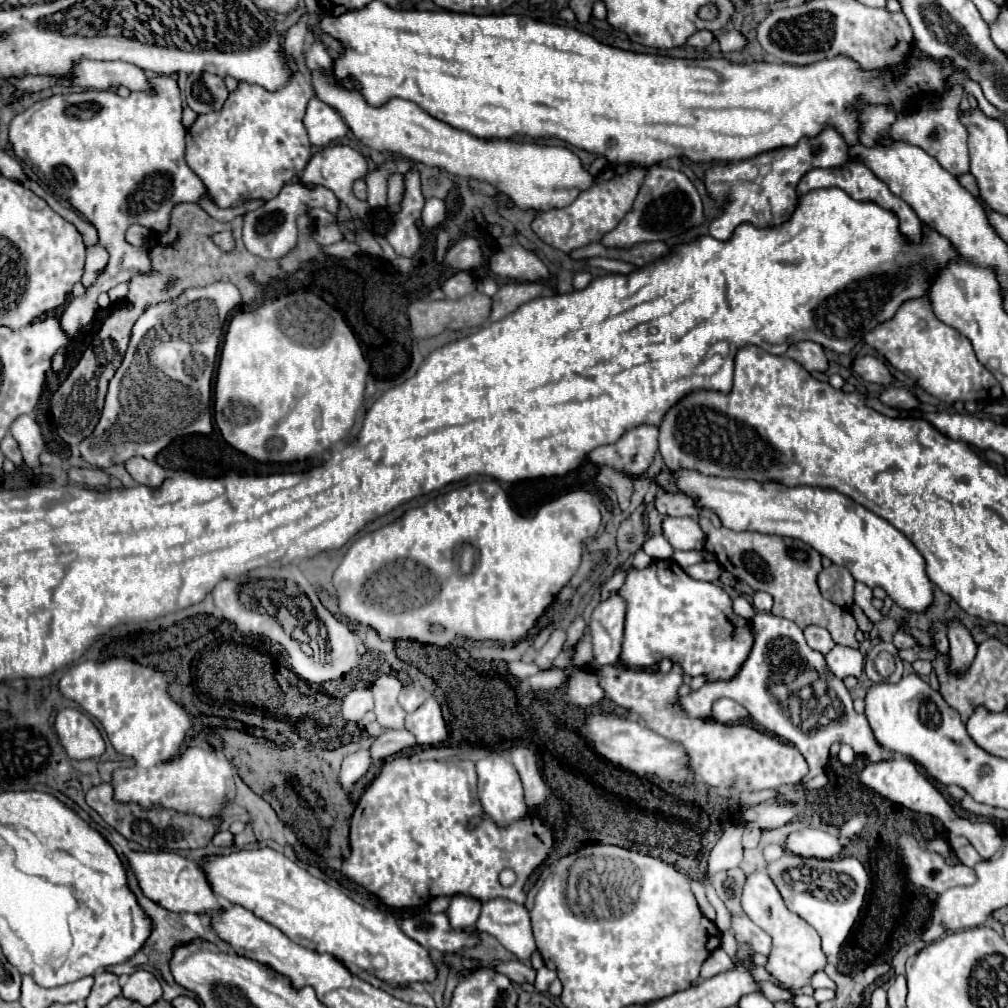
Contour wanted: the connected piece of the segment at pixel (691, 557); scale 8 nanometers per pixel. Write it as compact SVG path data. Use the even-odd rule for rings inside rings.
M674 551L672 559L680 565L680 567L688 567L694 565L698 561L702 561L702 553L700 551Z

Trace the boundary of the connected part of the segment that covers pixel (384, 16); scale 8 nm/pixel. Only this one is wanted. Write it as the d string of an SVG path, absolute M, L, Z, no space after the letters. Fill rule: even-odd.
M374 1L370 5L366 5L362 11L348 11L346 15L340 17L330 17L326 13L322 13L322 19L318 21L320 31L326 31L328 35L332 35L334 39L344 41L346 49L344 55L338 57L338 75L346 75L346 71L350 71L350 75L354 75L354 79L358 79L358 83L362 83L362 91L366 91L366 99L370 99L370 103L386 103L386 99L394 99L394 95L398 95L400 99L410 99L414 103L418 103L426 113L434 115L436 119L452 125L454 129L460 131L468 131L474 137L480 139L510 139L512 135L528 135L528 137L556 137L562 139L578 149L590 151L590 153L598 153L604 155L610 163L630 163L630 165L640 165L640 167L650 167L658 161L664 161L672 155L682 155L688 157L692 161L742 161L742 159L750 159L754 155L760 155L764 151L770 149L778 149L784 145L794 145L798 143L798 139L802 137L810 137L810 135L818 135L818 131L822 131L824 125L832 125L836 127L844 139L854 145L858 143L858 119L856 119L856 111L852 109L852 105L856 101L860 103L890 103L900 115L910 107L910 97L918 95L920 91L944 91L944 79L948 77L948 73L954 69L954 65L950 61L934 61L934 59L914 59L910 57L910 67L906 77L892 81L890 79L890 71L862 71L862 67L858 67L858 63L854 63L852 59L824 59L818 61L810 67L794 67L788 63L744 63L744 65L736 65L730 63L726 59L672 59L672 57L662 57L662 55L646 55L646 53L630 53L630 51L622 51L622 49L614 49L610 45L602 45L598 41L594 41L590 35L580 33L576 29L570 27L560 27L560 25L552 25L552 23L540 23L534 21L530 17L518 17L518 15L486 15L486 17L478 17L478 15L466 15L466 13L452 13L452 11L398 11L398 9L390 9L388 5Z

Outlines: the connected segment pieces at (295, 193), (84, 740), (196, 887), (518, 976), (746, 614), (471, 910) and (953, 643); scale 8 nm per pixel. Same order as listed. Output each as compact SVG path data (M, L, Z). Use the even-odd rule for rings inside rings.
M288 183L282 187L282 191L266 201L262 207L254 211L244 213L244 225L242 225L242 241L246 249L258 257L264 259L278 259L284 257L290 249L296 247L296 219L300 215L306 215L312 207L324 207L330 213L338 213L338 199L336 195L326 187L308 187L304 183Z
M66 707L56 713L54 729L68 757L72 759L92 759L104 753L104 739L92 719L78 709Z
M134 851L128 855L128 863L138 875L142 893L152 901L156 901L158 905L162 905L164 909L174 913L196 913L196 915L218 915L224 911L200 863L186 859L178 853L166 853L166 851L160 853Z
M494 961L494 963L498 963L498 971L508 975L516 983L534 983L534 979L536 979L536 969L522 961L508 961L508 963Z
M736 597L736 599L734 599L734 611L736 611L738 615L742 615L744 619L752 619L752 617L756 615L754 607L752 607L744 597Z
M456 895L450 899L446 915L452 929L464 929L476 923L480 915L480 903L476 899L466 899L464 895Z
M952 621L948 627L948 639L950 639L950 659L952 659L950 669L956 675L964 675L976 657L976 643L972 635L966 631L966 627L956 621Z

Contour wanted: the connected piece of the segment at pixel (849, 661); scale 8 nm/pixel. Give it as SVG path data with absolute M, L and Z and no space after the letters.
M834 645L826 653L826 665L838 679L844 679L848 675L860 677L860 673L864 671L864 657L858 649L844 647L844 645Z

